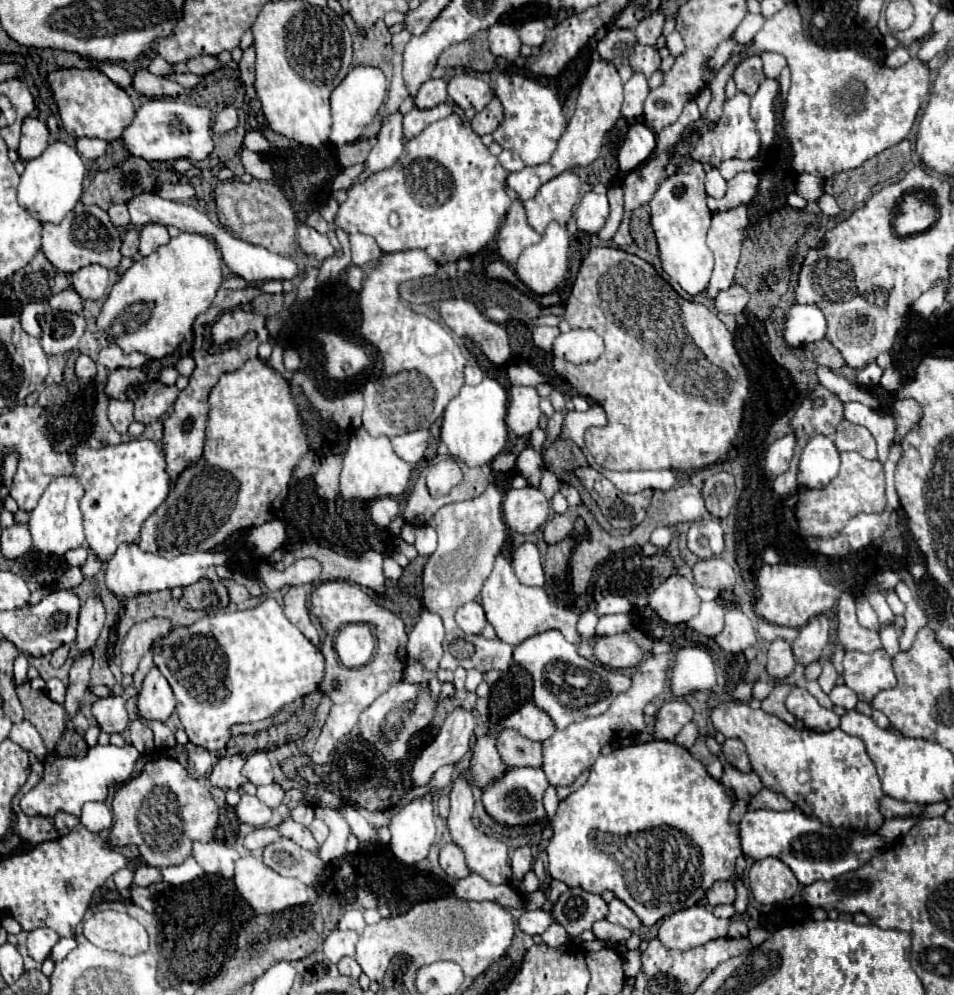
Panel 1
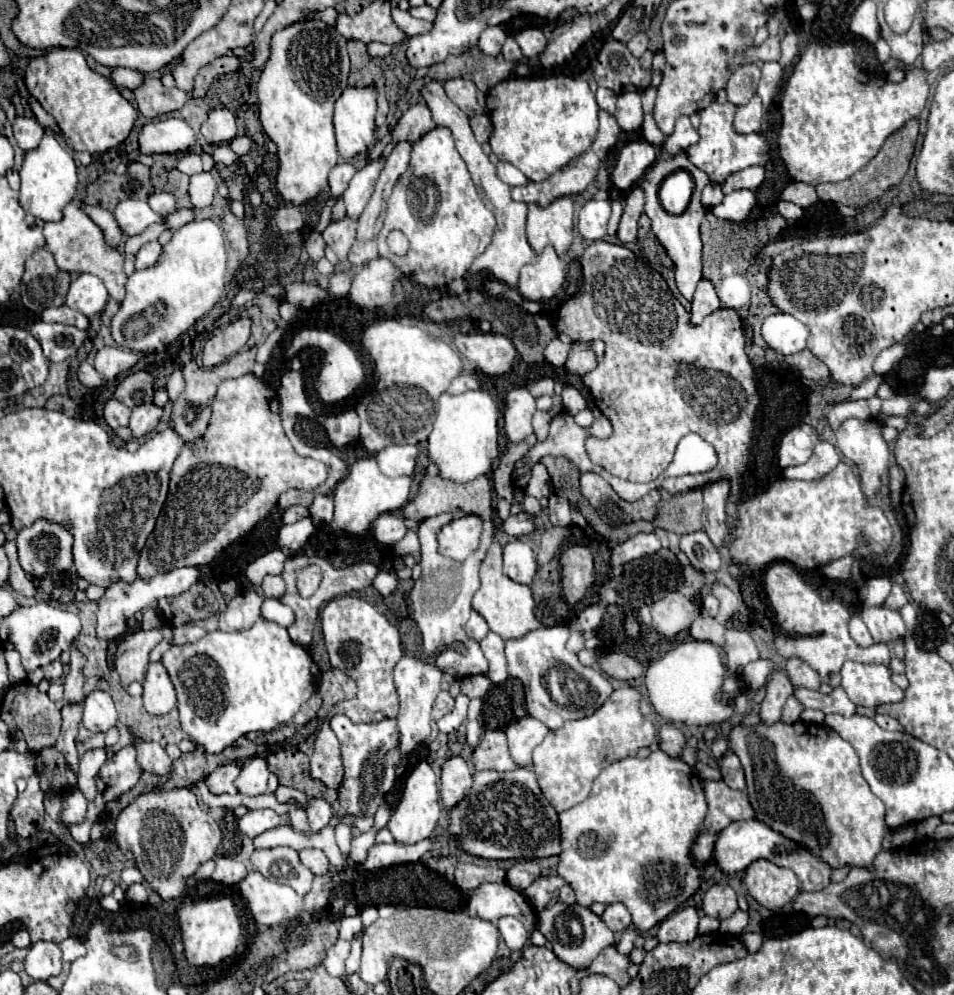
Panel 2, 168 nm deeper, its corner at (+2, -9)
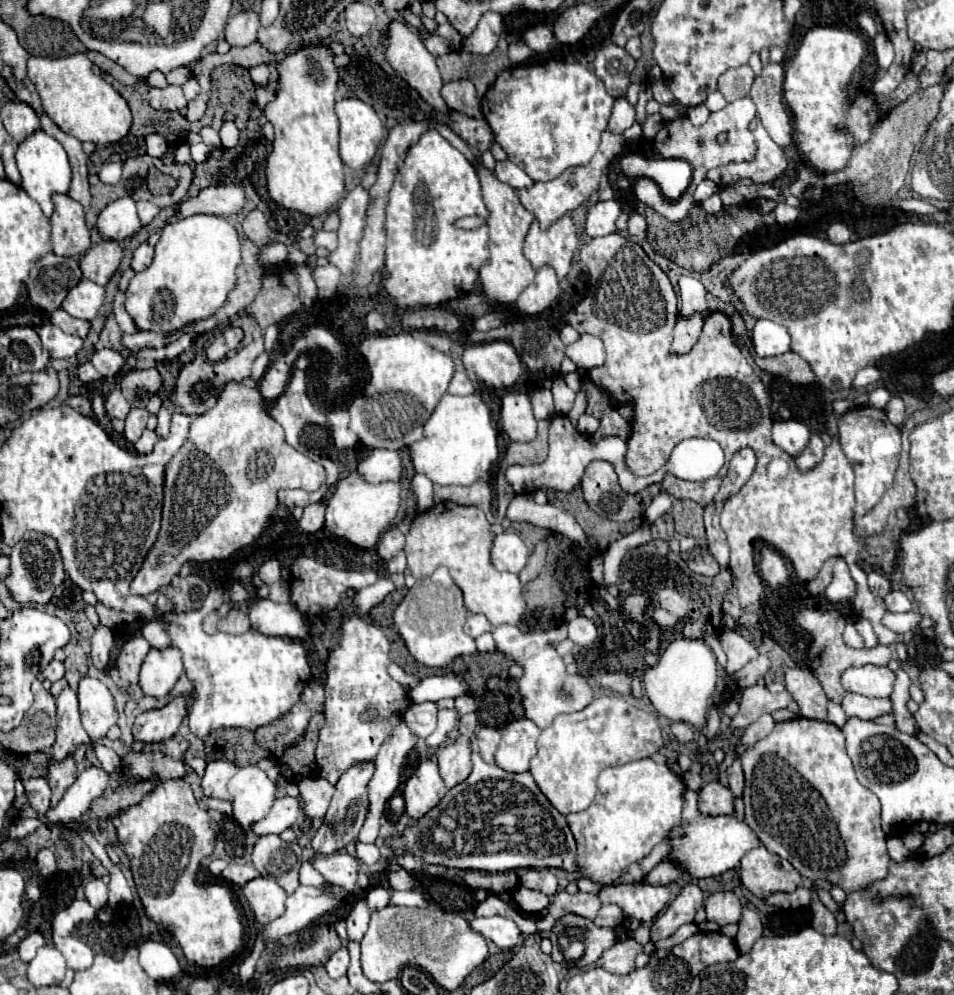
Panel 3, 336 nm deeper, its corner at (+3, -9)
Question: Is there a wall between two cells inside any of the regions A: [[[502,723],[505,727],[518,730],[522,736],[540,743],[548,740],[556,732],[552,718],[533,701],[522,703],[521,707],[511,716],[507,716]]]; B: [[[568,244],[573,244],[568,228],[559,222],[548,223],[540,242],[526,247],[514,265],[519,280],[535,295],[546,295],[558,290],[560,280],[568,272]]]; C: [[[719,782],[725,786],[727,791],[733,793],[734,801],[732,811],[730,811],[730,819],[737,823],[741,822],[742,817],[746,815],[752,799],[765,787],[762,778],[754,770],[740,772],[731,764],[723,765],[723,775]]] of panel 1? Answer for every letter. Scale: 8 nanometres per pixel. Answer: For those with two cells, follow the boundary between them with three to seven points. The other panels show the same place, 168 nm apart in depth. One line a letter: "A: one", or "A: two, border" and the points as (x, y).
A: one
B: one
C: one

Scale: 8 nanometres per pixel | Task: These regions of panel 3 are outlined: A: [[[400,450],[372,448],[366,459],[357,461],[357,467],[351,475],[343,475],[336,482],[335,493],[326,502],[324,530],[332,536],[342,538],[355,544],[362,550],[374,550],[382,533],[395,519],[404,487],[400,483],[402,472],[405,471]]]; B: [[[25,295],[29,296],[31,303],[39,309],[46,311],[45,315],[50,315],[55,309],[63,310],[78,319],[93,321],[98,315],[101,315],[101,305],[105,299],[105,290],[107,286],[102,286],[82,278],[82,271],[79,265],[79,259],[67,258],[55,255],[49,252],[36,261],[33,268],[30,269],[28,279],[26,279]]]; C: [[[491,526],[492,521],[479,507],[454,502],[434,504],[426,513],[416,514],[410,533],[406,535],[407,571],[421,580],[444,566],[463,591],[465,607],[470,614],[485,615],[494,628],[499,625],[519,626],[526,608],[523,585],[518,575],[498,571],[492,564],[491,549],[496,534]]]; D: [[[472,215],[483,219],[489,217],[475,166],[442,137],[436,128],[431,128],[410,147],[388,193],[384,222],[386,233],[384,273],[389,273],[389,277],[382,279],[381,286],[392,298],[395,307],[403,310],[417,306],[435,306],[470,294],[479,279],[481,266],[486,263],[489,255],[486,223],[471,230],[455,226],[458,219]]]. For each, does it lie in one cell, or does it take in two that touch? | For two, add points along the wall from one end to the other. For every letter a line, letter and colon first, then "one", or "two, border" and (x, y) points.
A: two, border (353, 470), (369, 483), (380, 483), (387, 480), (397, 480), (399, 482)
B: two, border (82, 278), (64, 297), (60, 304), (61, 307)
C: one
D: one

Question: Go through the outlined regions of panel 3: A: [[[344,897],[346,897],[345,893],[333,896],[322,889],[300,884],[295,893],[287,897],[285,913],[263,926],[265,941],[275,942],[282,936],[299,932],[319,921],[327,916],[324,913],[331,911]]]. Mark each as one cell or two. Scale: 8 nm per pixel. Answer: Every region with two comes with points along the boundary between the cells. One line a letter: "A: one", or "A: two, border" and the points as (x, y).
A: one

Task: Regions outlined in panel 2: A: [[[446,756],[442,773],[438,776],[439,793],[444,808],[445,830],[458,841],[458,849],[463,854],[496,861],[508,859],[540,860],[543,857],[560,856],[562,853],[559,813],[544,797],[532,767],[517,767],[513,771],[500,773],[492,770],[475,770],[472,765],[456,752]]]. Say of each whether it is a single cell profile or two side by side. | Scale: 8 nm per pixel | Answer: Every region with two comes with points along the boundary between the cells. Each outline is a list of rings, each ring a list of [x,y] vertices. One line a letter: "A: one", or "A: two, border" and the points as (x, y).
A: two, border (473, 769), (472, 783), (467, 792), (446, 813)

